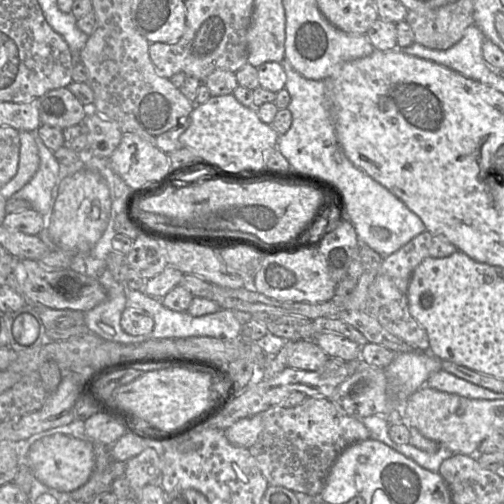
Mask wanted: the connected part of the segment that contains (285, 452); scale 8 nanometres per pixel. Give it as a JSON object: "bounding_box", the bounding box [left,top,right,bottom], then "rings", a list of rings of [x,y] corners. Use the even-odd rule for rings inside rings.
{"bounding_box":[248,397,370,497],"rings":[[[307,397],[304,402],[291,408],[271,406],[261,413],[261,417],[263,430],[254,445],[248,449],[262,475],[269,485],[314,497],[320,496],[328,473],[341,452],[355,442],[370,438],[370,432],[362,421],[347,415],[325,397]]]}

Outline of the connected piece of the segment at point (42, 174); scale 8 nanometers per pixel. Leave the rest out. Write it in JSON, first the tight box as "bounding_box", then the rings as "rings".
{"bounding_box":[12,132,60,215],"rings":[[[36,132],[35,140],[40,157],[39,168],[31,180],[12,198],[30,202],[32,209],[44,215],[50,206],[52,189],[58,177],[60,163],[54,156],[54,152],[45,146]]]}

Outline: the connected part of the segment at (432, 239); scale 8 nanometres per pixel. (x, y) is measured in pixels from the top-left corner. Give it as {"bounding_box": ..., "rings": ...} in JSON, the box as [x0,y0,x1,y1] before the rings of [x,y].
{"bounding_box":[365,231,458,351],"rings":[[[428,231],[414,237],[396,252],[383,259],[380,269],[368,289],[365,312],[390,333],[399,337],[416,351],[429,351],[429,340],[425,329],[411,316],[408,308],[408,286],[415,268],[425,258],[448,257],[458,249],[443,237]]]}

